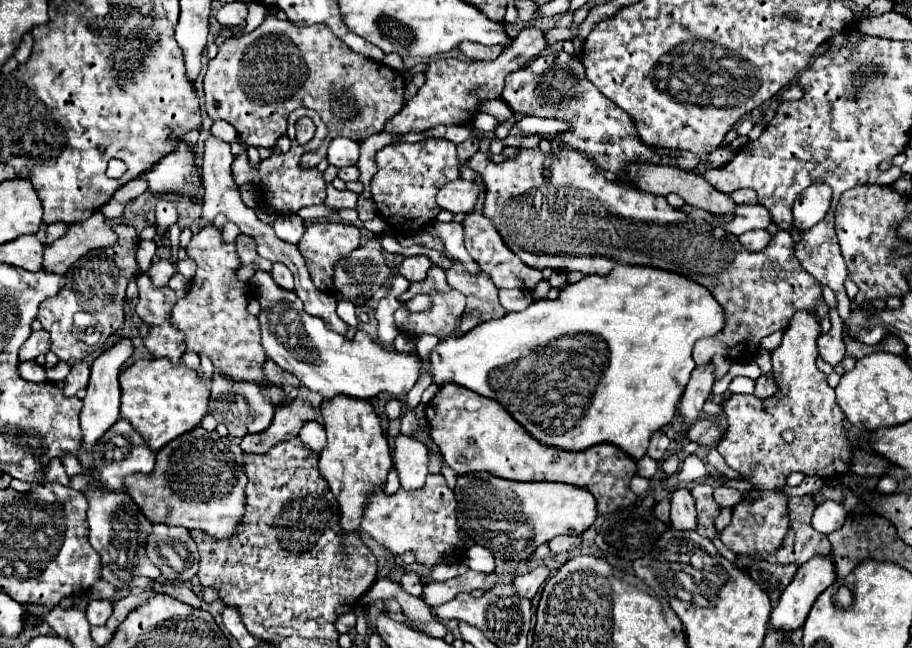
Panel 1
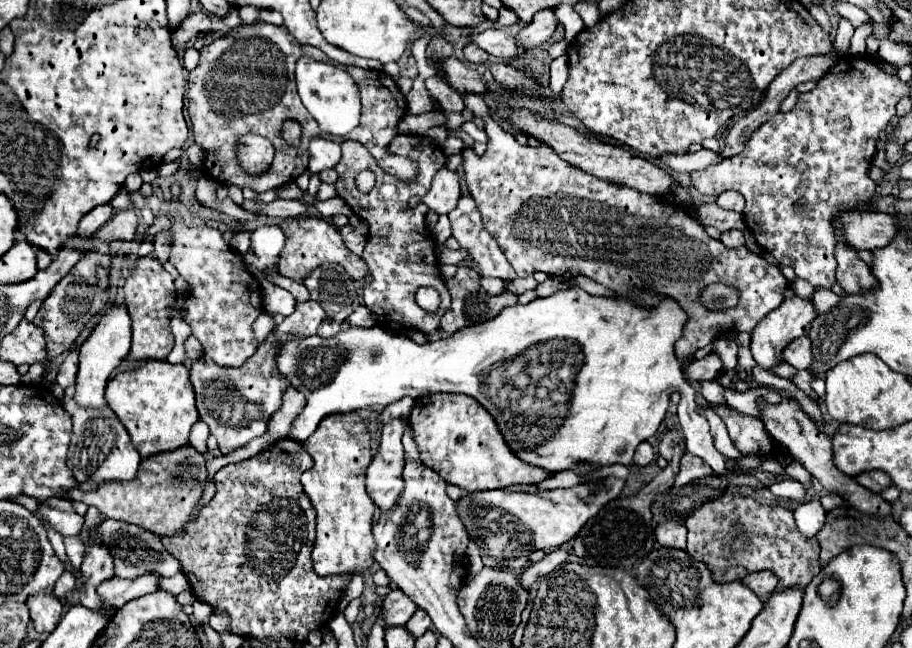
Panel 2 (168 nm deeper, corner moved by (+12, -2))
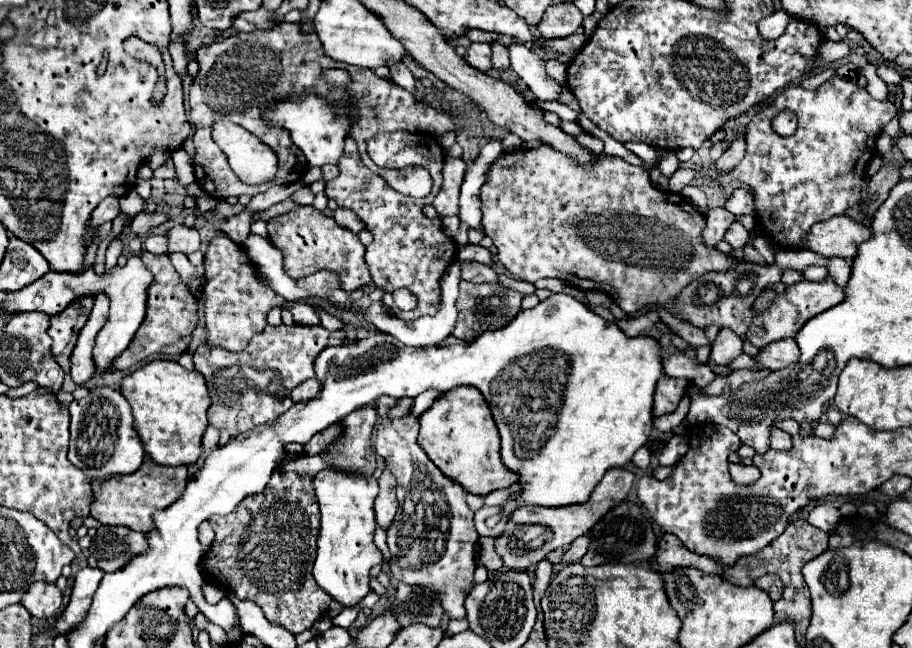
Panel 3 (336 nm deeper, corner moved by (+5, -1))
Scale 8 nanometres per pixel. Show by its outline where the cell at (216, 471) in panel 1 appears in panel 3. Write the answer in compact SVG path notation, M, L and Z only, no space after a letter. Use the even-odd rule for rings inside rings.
M144 459L142 467L130 475L116 475L100 483L100 491L94 493L94 501L90 505L90 515L98 519L102 525L126 525L134 531L148 533L152 531L152 515L154 511L162 511L180 499L184 487L190 479L190 469L186 465L168 467L156 465L152 459Z

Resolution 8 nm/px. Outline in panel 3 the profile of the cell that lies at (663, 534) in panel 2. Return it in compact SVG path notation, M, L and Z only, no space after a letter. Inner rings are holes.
M664 533L664 537L658 543L656 553L660 571L670 571L674 567L696 567L704 573L718 573L720 567L708 559L706 555L696 555L694 551L688 551L688 547L680 545L680 541L674 539L674 535Z

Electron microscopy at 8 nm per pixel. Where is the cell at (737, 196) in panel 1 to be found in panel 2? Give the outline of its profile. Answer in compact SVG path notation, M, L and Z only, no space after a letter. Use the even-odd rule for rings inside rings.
M723 192L717 196L717 204L725 210L735 210L741 214L745 208L745 198L739 192Z

